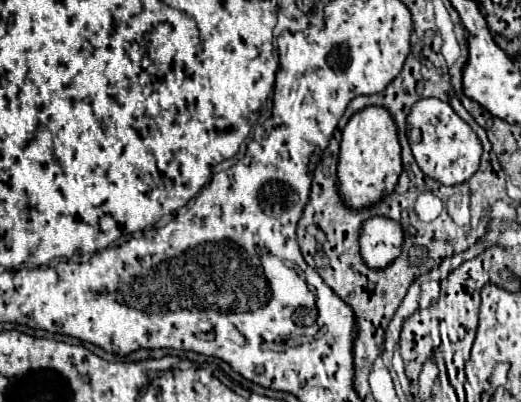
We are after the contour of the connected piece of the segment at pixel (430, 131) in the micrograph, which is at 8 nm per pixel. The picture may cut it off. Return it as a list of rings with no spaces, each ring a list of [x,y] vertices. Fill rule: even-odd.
[[[434,97],[419,100],[412,106],[407,117],[407,128],[413,156],[423,174],[431,176],[433,180],[445,186],[455,186],[467,182],[475,174],[475,170],[479,170],[479,160],[483,154],[481,140],[447,102]],[[417,134],[421,134],[421,138],[417,138]]]

